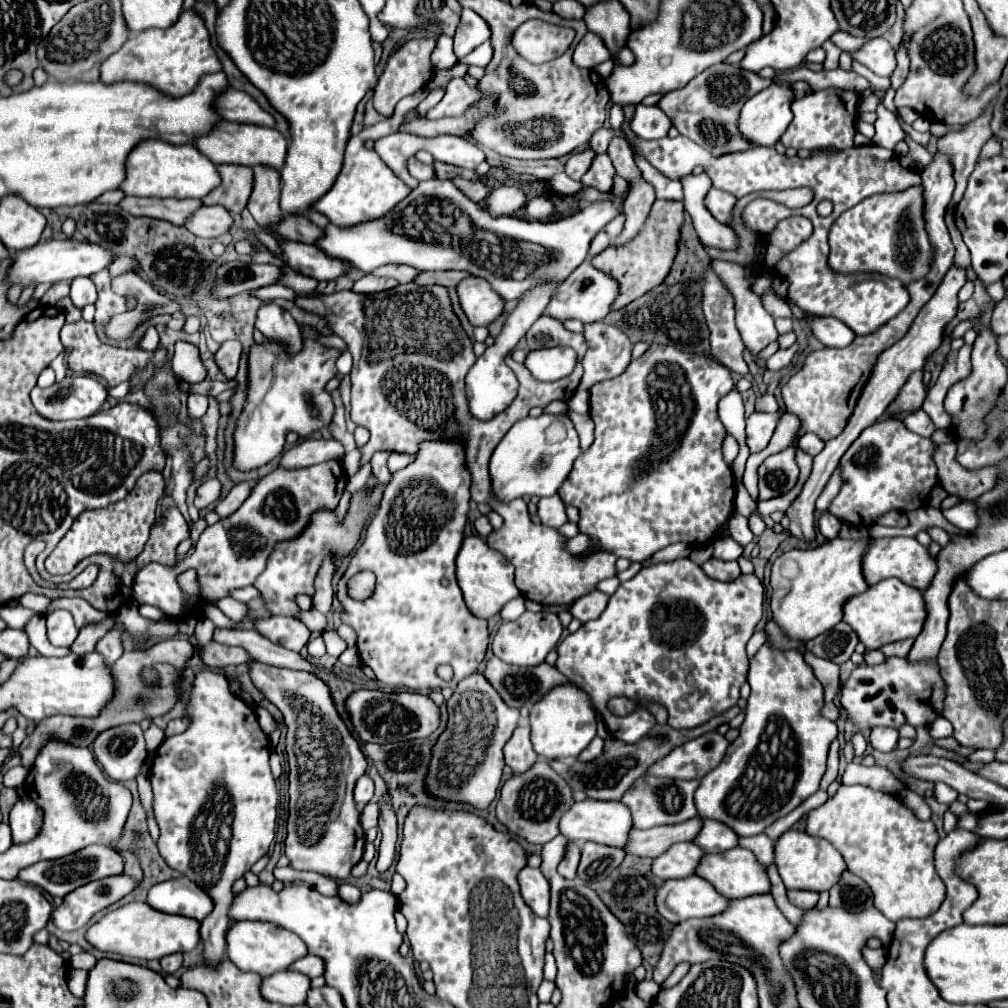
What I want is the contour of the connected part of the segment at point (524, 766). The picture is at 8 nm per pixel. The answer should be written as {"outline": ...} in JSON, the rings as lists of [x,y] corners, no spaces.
{"outline":[[[517,727],[509,743],[505,745],[505,763],[513,769],[515,775],[525,773],[539,759],[537,753],[533,751],[529,733],[531,733],[529,727]]]}

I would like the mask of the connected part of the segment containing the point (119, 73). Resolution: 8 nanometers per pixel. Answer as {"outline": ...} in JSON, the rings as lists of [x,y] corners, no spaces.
{"outline":[[[189,9],[183,11],[177,23],[167,29],[147,29],[141,33],[133,33],[129,41],[123,45],[123,49],[119,49],[111,57],[107,57],[107,61],[103,61],[99,79],[103,83],[115,81],[149,83],[163,95],[183,97],[195,89],[203,75],[215,71],[221,71],[221,63],[209,45],[209,33],[201,17],[193,9]]]}

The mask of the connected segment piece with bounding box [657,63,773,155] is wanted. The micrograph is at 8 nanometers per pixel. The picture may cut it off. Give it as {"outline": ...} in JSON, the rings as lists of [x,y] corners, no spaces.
{"outline":[[[719,63],[719,65],[707,67],[695,79],[691,79],[685,87],[665,93],[661,97],[661,101],[657,103],[657,107],[663,109],[663,113],[667,113],[673,127],[681,135],[699,143],[701,147],[705,147],[713,155],[745,151],[745,149],[751,149],[751,145],[747,145],[747,141],[737,131],[739,111],[749,97],[763,91],[771,83],[773,81],[759,77],[757,73],[739,69],[739,65]]]}

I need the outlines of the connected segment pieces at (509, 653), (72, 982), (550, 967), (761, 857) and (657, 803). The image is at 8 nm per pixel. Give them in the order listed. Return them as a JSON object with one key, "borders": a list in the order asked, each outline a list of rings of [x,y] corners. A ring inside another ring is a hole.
{"borders":[[[[525,611],[519,619],[509,621],[509,623],[503,623],[499,627],[499,631],[493,637],[491,649],[493,649],[493,655],[499,657],[505,663],[533,667],[533,665],[539,665],[539,663],[545,661],[547,653],[561,639],[561,633],[563,633],[563,627],[561,627],[559,617],[555,613],[549,613],[549,611],[541,611],[541,613]]],[[[71,969],[71,973],[69,973],[69,991],[75,997],[83,999],[85,987],[87,987],[87,971],[83,971],[83,969]]],[[[546,953],[544,959],[543,979],[553,981],[553,979],[555,979],[555,973],[557,973],[557,967],[555,967],[555,959],[553,959],[553,954]]],[[[765,833],[755,837],[741,837],[739,847],[747,847],[751,853],[755,853],[755,859],[763,863],[765,869],[773,863],[773,841]]],[[[639,777],[627,793],[623,793],[623,803],[631,809],[633,827],[635,829],[649,829],[655,825],[669,825],[669,823],[683,823],[687,819],[697,817],[697,809],[693,803],[693,793],[699,781],[671,781],[663,777]]]]}

